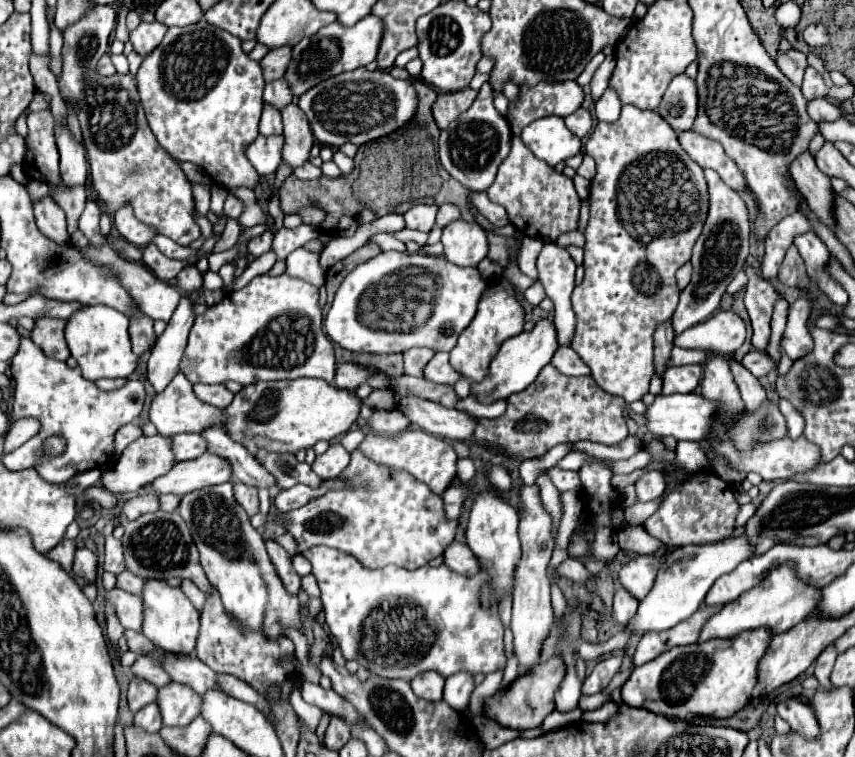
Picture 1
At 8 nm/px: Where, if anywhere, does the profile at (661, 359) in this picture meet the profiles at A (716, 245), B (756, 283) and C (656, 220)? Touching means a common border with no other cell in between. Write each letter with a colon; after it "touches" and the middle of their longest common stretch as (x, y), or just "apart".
A: touches (672, 328)
B: apart
C: touches (653, 344)

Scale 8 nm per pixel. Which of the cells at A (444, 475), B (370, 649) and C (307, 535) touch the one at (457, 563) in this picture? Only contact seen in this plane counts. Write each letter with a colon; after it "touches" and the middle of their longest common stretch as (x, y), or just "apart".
A: apart
B: touches (458, 572)
C: touches (447, 546)

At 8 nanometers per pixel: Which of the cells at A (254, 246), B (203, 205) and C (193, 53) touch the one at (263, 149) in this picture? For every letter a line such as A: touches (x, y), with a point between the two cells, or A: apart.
A: apart
B: apart
C: touches (249, 160)

